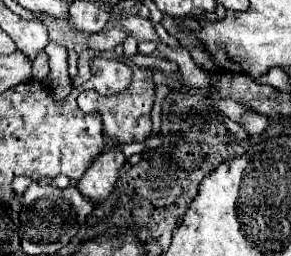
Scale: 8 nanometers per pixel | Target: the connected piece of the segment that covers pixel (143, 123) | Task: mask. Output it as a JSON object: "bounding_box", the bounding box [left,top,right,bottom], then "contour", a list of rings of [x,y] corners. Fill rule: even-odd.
{"bounding_box":[77,68,155,144],"contour":[[[133,68],[133,82],[129,90],[115,94],[115,96],[101,96],[94,91],[83,91],[77,98],[80,110],[87,114],[99,114],[103,120],[103,134],[113,144],[125,144],[125,142],[145,142],[151,134],[151,106],[155,98],[155,82],[151,78],[151,70]]]}

